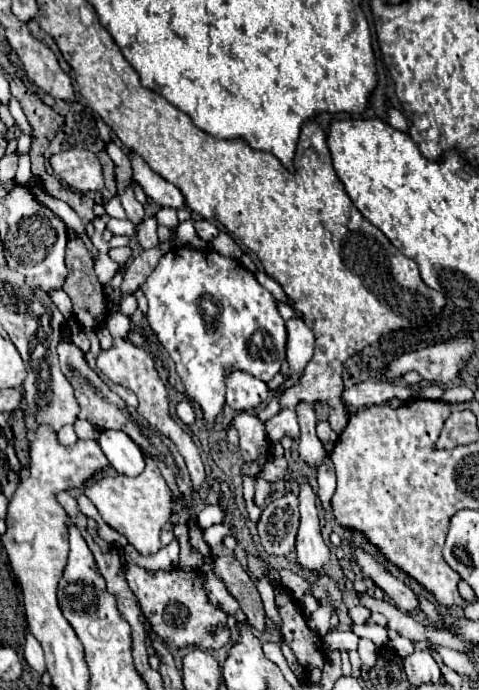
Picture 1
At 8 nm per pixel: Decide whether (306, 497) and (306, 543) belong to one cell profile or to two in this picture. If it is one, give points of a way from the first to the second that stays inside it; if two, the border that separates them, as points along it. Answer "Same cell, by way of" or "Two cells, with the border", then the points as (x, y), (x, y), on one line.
Same cell, by way of (307, 520)

